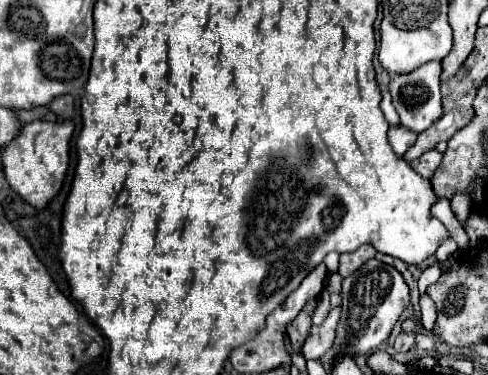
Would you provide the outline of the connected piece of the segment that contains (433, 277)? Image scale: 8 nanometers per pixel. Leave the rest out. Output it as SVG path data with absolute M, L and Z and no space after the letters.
M439 263L429 265L429 267L421 273L421 277L419 277L419 293L425 293L425 289L427 289L431 283L435 283L439 277L441 277L441 265L439 265Z

